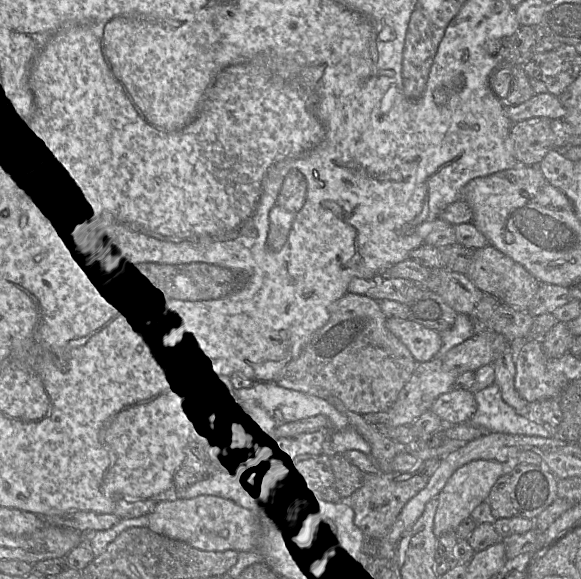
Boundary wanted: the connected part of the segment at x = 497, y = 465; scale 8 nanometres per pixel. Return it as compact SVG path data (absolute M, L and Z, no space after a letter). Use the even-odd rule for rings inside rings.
M479 459L457 469L438 495L438 507L433 528L435 536L438 538L443 533L455 531L463 520L470 517L472 511L479 504L488 499L489 493L498 478L517 464L519 464L517 459L514 461L508 460L506 463Z

